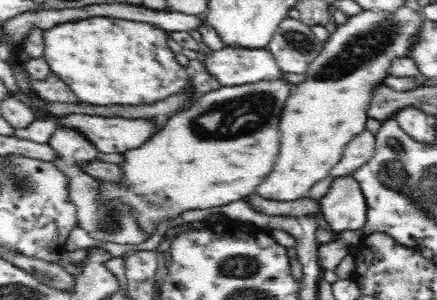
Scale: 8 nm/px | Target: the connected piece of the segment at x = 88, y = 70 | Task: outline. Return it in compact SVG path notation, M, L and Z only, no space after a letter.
M89 17L64 21L43 32L43 56L80 103L139 105L155 103L188 85L190 69L177 62L167 44L169 33L149 23Z

